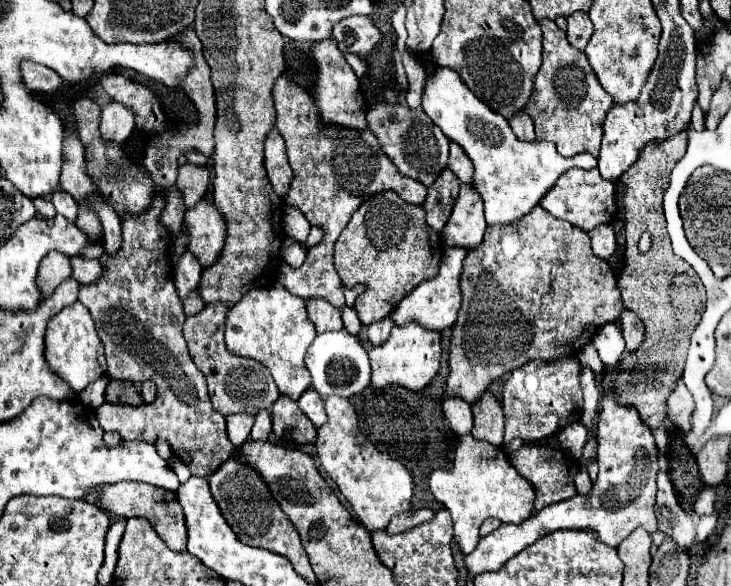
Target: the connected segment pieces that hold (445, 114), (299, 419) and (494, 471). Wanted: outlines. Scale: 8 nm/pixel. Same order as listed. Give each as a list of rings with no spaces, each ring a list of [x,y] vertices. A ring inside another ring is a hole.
[[[435,68],[435,72],[427,74],[421,108],[441,128],[441,132],[451,142],[457,142],[471,158],[475,166],[473,186],[485,202],[485,220],[489,226],[513,224],[527,216],[569,168],[579,166],[589,170],[597,166],[597,158],[589,152],[565,158],[551,142],[519,140],[509,122],[497,112],[491,112],[491,108],[487,108],[451,68]]]
[[[279,396],[271,408],[273,434],[287,444],[313,444],[317,428],[299,410],[297,402],[289,396]]]
[[[461,436],[455,450],[451,470],[435,470],[429,476],[429,488],[433,496],[451,512],[455,542],[463,554],[475,550],[479,542],[479,526],[485,518],[499,518],[501,522],[519,524],[527,520],[535,506],[535,488],[529,484],[509,462],[503,448],[475,440],[473,436]]]

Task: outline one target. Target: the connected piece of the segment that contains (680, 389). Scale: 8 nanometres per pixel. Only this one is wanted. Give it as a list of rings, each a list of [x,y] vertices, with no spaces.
[[[679,380],[675,392],[669,396],[669,402],[667,402],[669,426],[671,426],[671,428],[677,428],[677,430],[681,430],[681,432],[685,432],[685,430],[689,428],[691,412],[693,412],[691,394],[687,392],[687,386]]]

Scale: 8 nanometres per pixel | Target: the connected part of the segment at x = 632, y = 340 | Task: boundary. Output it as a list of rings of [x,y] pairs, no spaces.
[[[625,310],[619,318],[621,326],[623,326],[623,338],[625,338],[625,344],[627,344],[627,352],[635,352],[635,348],[639,350],[639,346],[643,344],[645,340],[645,328],[643,328],[643,322],[631,312],[631,310]]]

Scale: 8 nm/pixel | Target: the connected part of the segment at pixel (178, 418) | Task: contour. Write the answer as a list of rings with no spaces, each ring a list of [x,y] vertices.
[[[157,194],[153,200],[153,206],[143,216],[131,218],[125,216],[121,220],[123,224],[123,244],[119,250],[119,256],[105,258],[107,272],[103,274],[103,280],[99,284],[81,286],[79,290],[79,302],[87,306],[91,312],[99,338],[105,346],[107,356],[107,376],[109,378],[123,378],[123,380],[151,380],[157,384],[157,398],[155,402],[143,403],[143,406],[131,406],[125,404],[111,404],[105,402],[97,410],[97,420],[103,430],[115,430],[121,434],[123,440],[147,440],[155,442],[157,438],[163,438],[171,444],[173,452],[191,468],[193,476],[209,476],[215,472],[215,468],[221,466],[223,460],[227,460],[233,452],[233,444],[227,438],[225,432],[225,416],[215,412],[209,394],[207,394],[207,382],[203,372],[193,364],[185,338],[183,338],[183,302],[179,300],[173,284],[173,266],[169,262],[169,242],[173,238],[171,232],[167,232],[159,224],[159,214],[163,210],[163,200]]]

